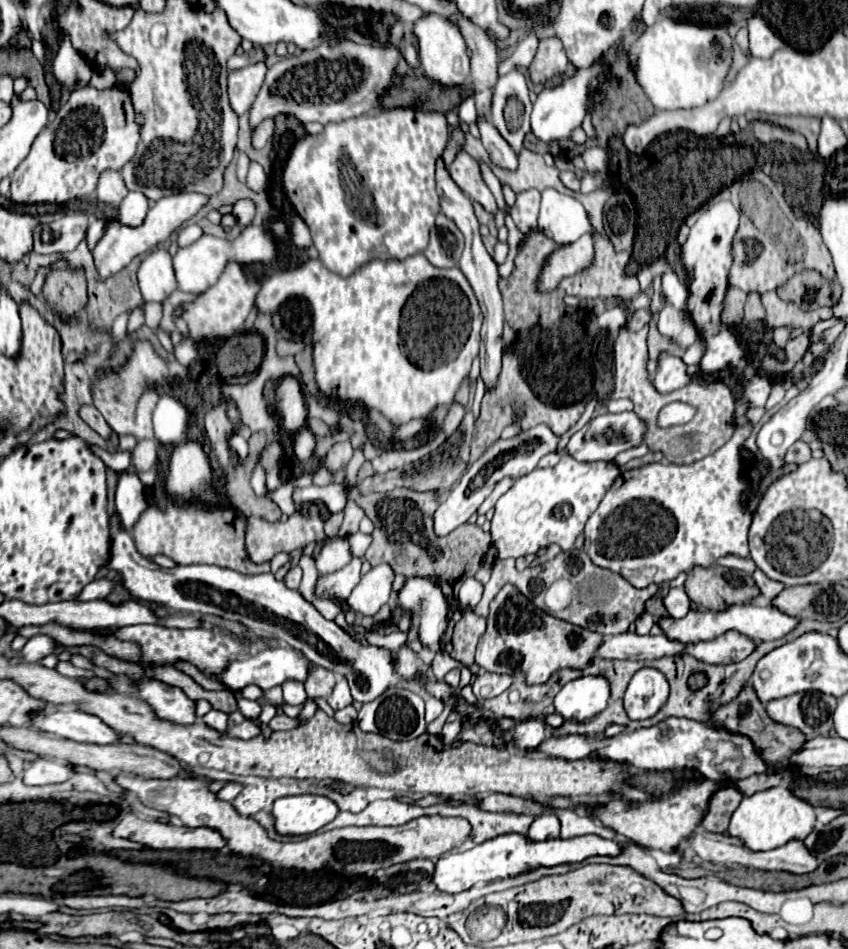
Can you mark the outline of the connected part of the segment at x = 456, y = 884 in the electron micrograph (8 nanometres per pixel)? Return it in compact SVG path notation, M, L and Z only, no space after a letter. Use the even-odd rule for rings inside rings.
M506 833L490 839L482 845L474 845L468 851L454 853L446 859L436 861L434 885L444 893L460 893L470 889L476 883L490 883L496 879L518 877L522 873L536 871L538 867L556 867L556 865L574 865L584 863L590 857L618 857L622 853L622 843L614 839L602 839L598 835L582 835L572 839L548 839L548 841L532 841L526 835Z

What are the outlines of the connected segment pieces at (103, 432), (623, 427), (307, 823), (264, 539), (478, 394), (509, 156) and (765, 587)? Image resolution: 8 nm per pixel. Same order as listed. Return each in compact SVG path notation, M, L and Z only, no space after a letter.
M88 405L88 407L82 407L80 409L80 417L100 435L100 437L104 437L104 439L110 439L112 435L114 435L114 431L112 431L112 427L104 421L104 417L100 415L100 411L94 407L94 405Z
M634 411L624 413L604 413L592 417L580 431L576 431L566 445L566 453L572 455L580 463L594 463L594 461L614 461L618 453L628 451L632 447L638 447L644 443L644 435L648 431L648 425L644 419L640 419Z
M292 795L292 797L282 797L274 801L272 807L272 815L276 819L276 831L282 835L308 835L308 833L316 833L318 829L322 829L326 823L334 821L338 815L338 805L324 797L324 795Z
M296 509L296 513L290 515L286 521L276 521L276 523L270 523L262 517L246 517L246 551L254 563L270 561L280 551L292 553L296 549L304 549L308 547L308 543L316 543L316 551L320 551L326 539L328 537L324 535L322 518L310 521L306 515L302 515L300 509Z
M480 376L478 377L475 385L476 385L476 392L475 392L475 399L473 402L473 414L474 414L475 418L477 419L480 414L482 398L485 393L485 386L484 386L483 380Z
M488 115L480 117L478 129L480 129L482 145L490 153L492 163L498 167L504 167L504 169L516 169L518 167L518 155L514 153L510 143L500 135L500 131L494 127L494 123Z
M756 569L756 571L752 573L752 579L756 581L756 585L760 587L762 597L766 597L766 599L774 599L774 597L784 589L784 585L782 585L782 583L776 583L776 581L768 579L760 569Z

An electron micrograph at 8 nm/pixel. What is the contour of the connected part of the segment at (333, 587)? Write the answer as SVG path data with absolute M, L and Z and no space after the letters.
M354 557L344 569L318 577L316 595L326 599L340 599L340 601L348 599L352 589L360 583L360 569L362 569L362 559Z

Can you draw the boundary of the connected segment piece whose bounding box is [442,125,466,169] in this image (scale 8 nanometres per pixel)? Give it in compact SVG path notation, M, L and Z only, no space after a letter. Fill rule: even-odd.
M460 125L452 127L452 131L450 131L450 135L448 135L446 149L444 149L444 153L442 153L442 159L444 159L446 169L448 169L448 167L450 167L450 163L456 159L458 149L464 149L464 143L466 143L466 135L464 135L462 127L460 127Z

